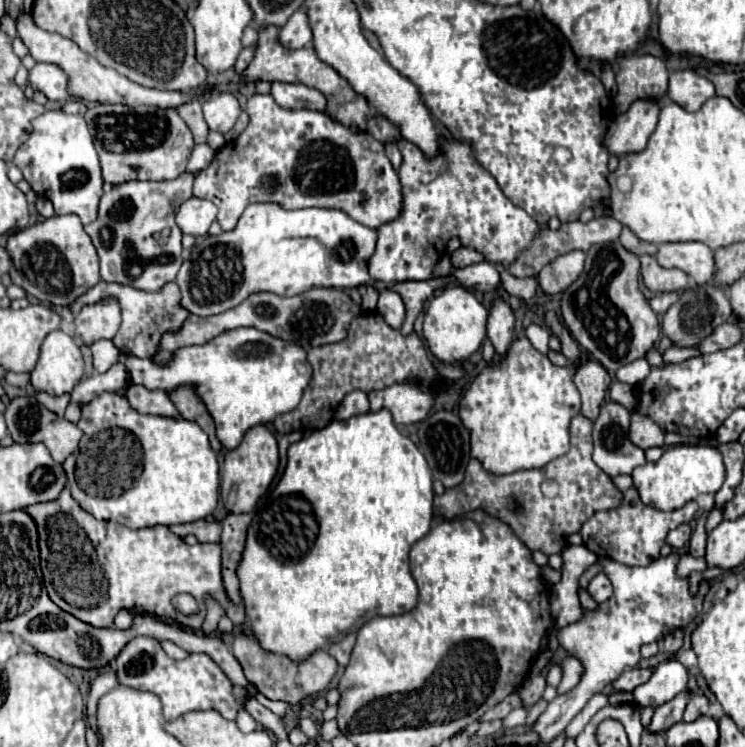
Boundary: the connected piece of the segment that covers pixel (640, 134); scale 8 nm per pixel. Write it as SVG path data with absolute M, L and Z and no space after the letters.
M634 101L626 113L622 113L612 125L604 145L610 155L624 157L646 149L648 137L658 123L660 105L652 101Z

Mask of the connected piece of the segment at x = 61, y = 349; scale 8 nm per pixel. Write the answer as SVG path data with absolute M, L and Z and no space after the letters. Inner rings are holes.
M52 331L42 343L40 359L36 363L36 369L32 371L34 391L36 393L44 391L54 397L60 397L64 393L72 393L72 389L78 385L82 375L84 375L84 361L82 361L82 353L80 353L80 347L76 345L76 341L70 335L66 335L64 331Z

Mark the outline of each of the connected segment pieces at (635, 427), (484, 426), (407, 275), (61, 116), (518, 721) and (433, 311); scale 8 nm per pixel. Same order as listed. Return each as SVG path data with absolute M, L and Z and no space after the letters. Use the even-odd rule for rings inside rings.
M632 411L632 415L630 415L630 439L634 445L648 449L648 447L664 445L664 431L648 415Z
M520 337L498 363L492 363L478 373L458 407L460 419L470 433L470 455L478 459L486 471L494 475L508 475L522 469L544 467L570 449L570 421L580 413L580 393L568 367L550 363L546 355L532 347L528 337Z
M404 139L398 141L398 149L402 153L402 167L398 169L398 175L400 175L404 205L400 217L378 227L376 253L372 255L372 261L368 261L370 275L374 281L392 285L410 279L412 281L430 279L434 263L446 253L446 243L452 237L458 237L464 247L476 249L488 261L502 263L504 267L508 267L520 255L520 251L524 251L530 245L534 233L538 231L538 223L502 193L496 179L476 161L470 145L454 139L442 139L442 153L436 159L426 159L416 145Z
M60 109L46 111L34 119L30 139L16 151L14 165L24 173L28 185L52 201L56 215L78 215L84 225L98 217L98 203L102 197L102 173L94 141L82 115L66 115Z
M516 707L504 717L504 729L512 729L512 727L518 727L518 725L524 725L524 719L526 719L526 709L524 707Z
M448 287L440 295L436 295L426 309L424 315L424 339L428 343L430 353L446 365L466 361L470 355L474 355L484 337L486 337L486 319L488 311L486 307L464 287Z

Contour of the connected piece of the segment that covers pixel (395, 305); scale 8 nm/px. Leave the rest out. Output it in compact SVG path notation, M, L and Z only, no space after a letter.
M388 287L380 289L379 302L377 303L377 312L384 315L384 319L392 327L400 327L405 319L406 310L401 297L398 297L394 291Z

